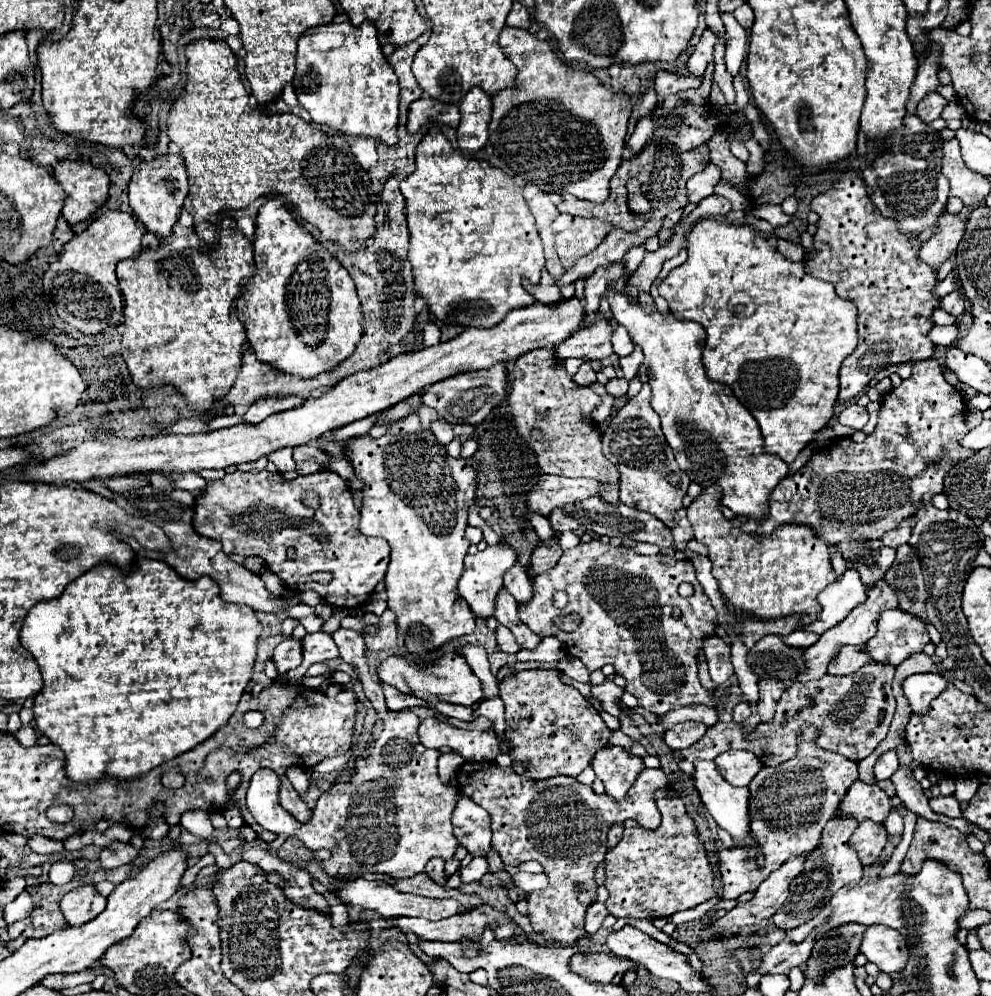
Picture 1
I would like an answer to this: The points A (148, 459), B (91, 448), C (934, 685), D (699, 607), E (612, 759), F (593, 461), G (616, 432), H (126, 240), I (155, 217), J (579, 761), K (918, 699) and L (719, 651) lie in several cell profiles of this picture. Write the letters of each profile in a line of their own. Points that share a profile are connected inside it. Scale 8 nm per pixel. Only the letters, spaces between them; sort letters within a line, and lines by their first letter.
A B
C K
D
E
F
G
H
I
J
L

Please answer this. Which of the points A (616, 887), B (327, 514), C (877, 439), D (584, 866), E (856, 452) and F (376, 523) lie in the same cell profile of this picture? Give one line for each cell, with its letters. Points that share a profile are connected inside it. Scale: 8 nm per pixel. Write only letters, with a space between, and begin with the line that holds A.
A
B
C E
D
F

